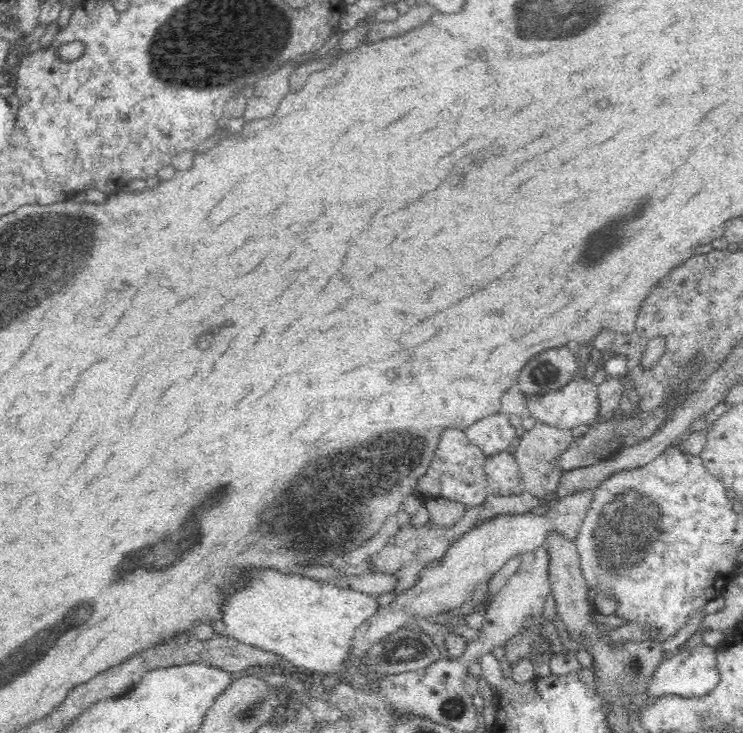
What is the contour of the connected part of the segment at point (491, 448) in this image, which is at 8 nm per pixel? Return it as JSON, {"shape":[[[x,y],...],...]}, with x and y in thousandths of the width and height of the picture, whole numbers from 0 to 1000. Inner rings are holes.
{"shape":[[[678,563],[661,565],[626,584],[630,598],[658,623],[692,608],[701,587]]]}

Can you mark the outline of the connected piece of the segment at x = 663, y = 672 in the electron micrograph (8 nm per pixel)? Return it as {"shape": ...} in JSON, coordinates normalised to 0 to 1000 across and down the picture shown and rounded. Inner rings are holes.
{"shape":[[[942,877],[930,885],[917,887],[898,894],[894,902],[875,925],[871,952],[891,952],[895,948],[910,948],[921,952],[943,952],[954,947],[969,932],[964,883]]]}

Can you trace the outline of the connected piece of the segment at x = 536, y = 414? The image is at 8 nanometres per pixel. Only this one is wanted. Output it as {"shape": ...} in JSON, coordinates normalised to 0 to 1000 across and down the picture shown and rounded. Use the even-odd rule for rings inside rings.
{"shape":[[[789,514],[771,516],[759,529],[740,532],[727,540],[707,540],[705,538],[705,554],[711,566],[719,569],[721,574],[755,585],[798,578],[806,573],[805,531],[802,524],[797,523],[795,516],[789,517]]]}

